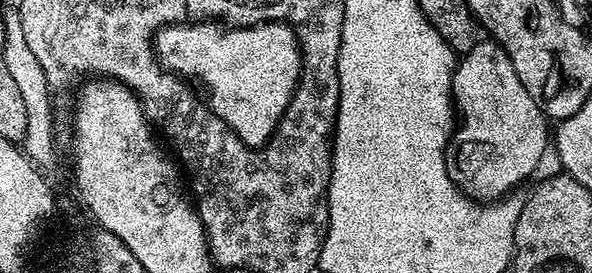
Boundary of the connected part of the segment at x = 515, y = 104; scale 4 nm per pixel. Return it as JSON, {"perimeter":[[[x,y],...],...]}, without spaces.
{"perimeter":[[[494,39],[487,40],[477,40],[474,48],[456,62],[452,76],[452,99],[458,120],[452,130],[452,140],[444,150],[446,171],[452,182],[460,192],[481,203],[499,201],[501,197],[511,194],[515,185],[522,184],[531,173],[535,174],[550,141],[549,118],[545,117],[538,103],[534,103],[530,91],[522,87],[518,71],[514,71],[514,63],[510,63],[510,55],[506,55]]]}

